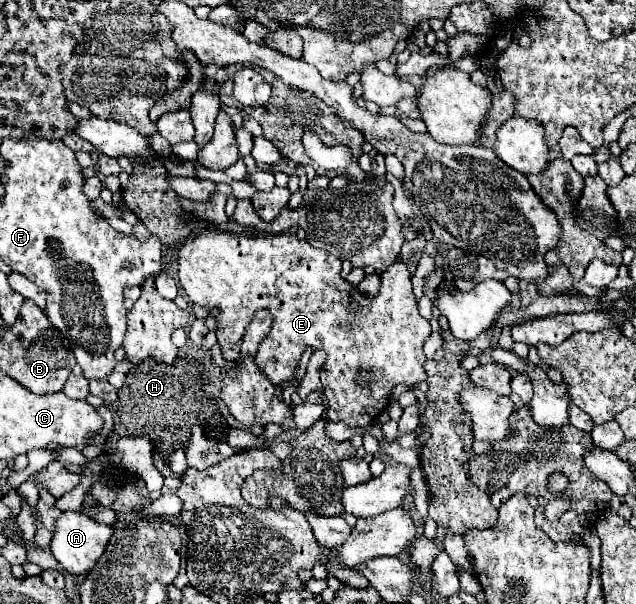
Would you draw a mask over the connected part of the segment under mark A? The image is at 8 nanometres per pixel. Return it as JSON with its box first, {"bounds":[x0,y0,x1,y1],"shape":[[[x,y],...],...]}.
{"bounds":[50,510,112,576],"shape":[[[66,510],[62,512],[60,518],[56,518],[56,532],[50,540],[50,550],[54,558],[62,564],[62,568],[74,576],[82,576],[92,570],[96,560],[102,556],[104,546],[108,544],[112,536],[112,528],[106,524],[98,524],[92,518],[84,516],[82,512],[76,510]]]}

